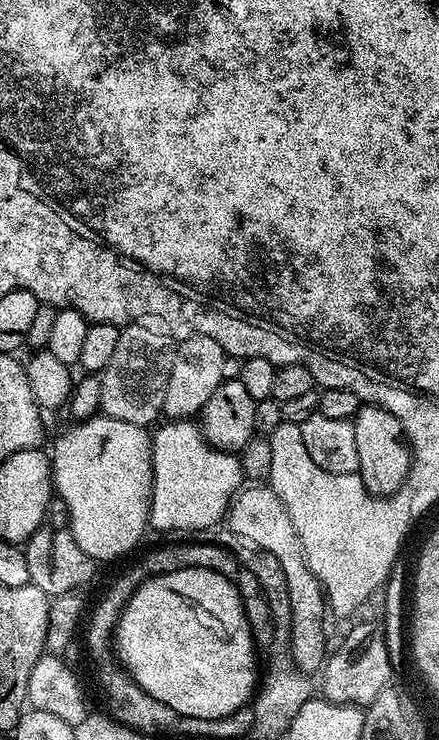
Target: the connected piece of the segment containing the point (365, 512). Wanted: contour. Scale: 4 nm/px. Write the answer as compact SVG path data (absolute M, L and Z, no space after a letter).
M318 410L306 422L299 424L283 423L277 426L271 436L268 437L270 442L270 474L267 483L270 485L272 492L286 506L290 514L290 522L294 522L294 530L298 530L298 538L304 547L304 557L308 560L308 568L316 576L316 582L324 589L327 607L336 616L352 616L372 595L379 593L385 587L388 575L392 568L398 562L396 556L400 552L400 547L404 544L404 539L408 536L408 527L414 523L414 517L410 510L410 498L408 492L401 490L394 496L387 498L377 498L368 491L367 486L362 482L359 476L360 467L358 466L358 445L354 439L354 426L351 419L339 420L338 418L326 418Z

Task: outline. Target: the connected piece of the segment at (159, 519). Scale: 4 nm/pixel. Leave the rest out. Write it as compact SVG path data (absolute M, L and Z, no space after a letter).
M169 419L164 423L150 436L152 500L148 504L149 525L161 534L193 534L196 530L221 523L232 506L232 497L240 491L246 480L239 455L221 452L207 443L195 419Z

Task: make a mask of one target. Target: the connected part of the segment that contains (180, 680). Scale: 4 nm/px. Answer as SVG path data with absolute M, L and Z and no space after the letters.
M183 568L173 572L162 572L158 576L151 576L146 582L137 583L133 596L129 598L123 610L121 610L120 620L116 624L114 652L122 668L129 673L137 687L145 691L151 698L156 698L158 702L162 702L163 705L170 706L170 709L176 710L178 714L188 716L190 720L198 719L201 722L222 720L228 715L243 709L248 704L247 700L251 698L252 691L257 691L258 688L258 672L256 676L258 645L252 638L251 628L247 622L243 602L240 600L239 590L229 577L214 570Z

